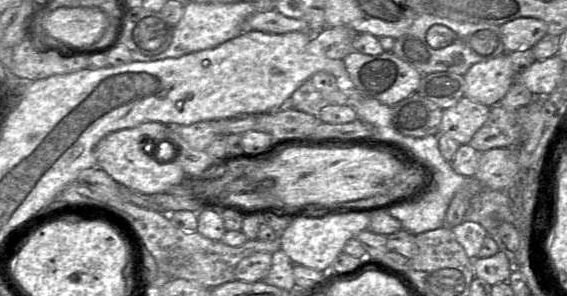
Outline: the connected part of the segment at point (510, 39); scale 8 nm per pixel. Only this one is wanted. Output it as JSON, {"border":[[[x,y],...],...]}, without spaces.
{"border":[[[520,17],[500,25],[505,52],[532,48],[547,34],[547,24],[537,18]]]}

